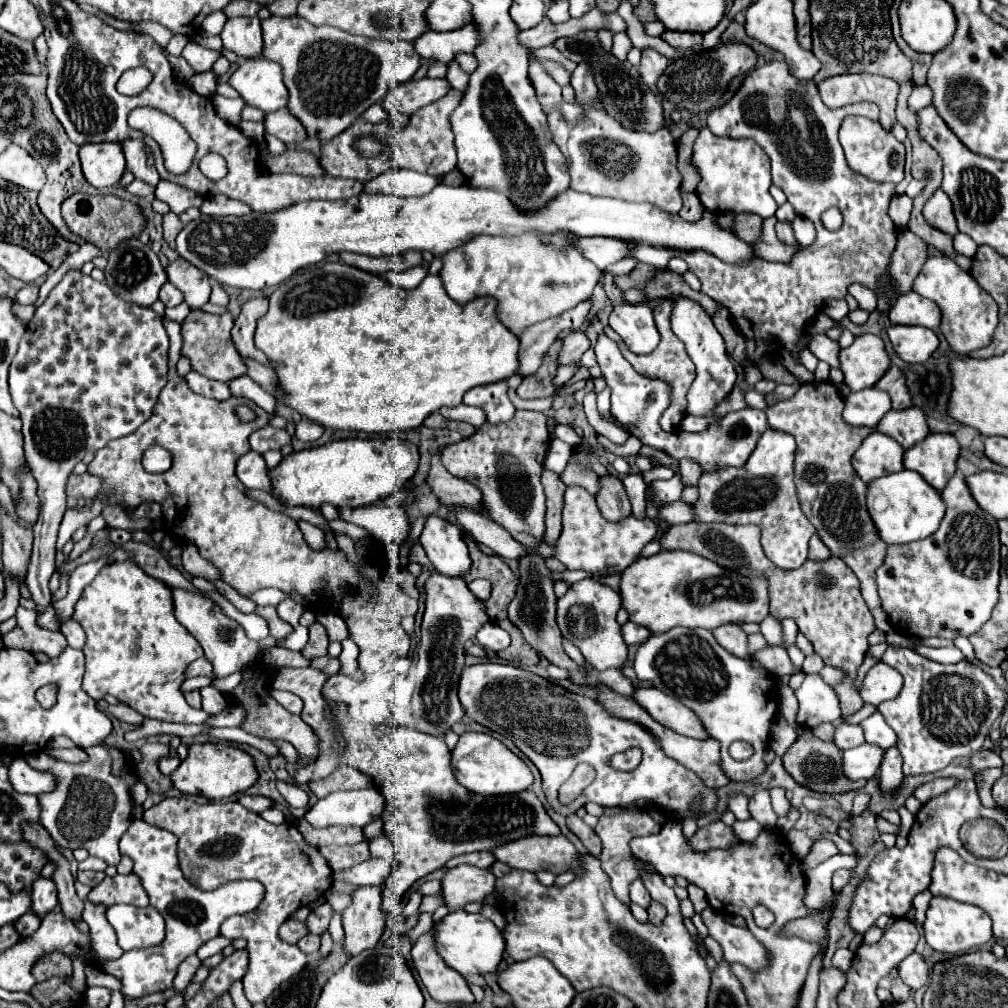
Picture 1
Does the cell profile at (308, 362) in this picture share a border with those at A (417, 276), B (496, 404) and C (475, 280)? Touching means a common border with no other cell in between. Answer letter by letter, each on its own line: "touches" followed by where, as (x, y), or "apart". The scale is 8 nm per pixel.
A: touches (404, 289)
B: touches (481, 385)
C: touches (478, 297)

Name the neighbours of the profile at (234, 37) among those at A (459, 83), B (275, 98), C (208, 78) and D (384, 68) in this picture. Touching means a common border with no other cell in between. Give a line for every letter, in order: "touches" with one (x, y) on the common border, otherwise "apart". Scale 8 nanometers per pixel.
A: apart
B: touches (251, 57)
C: apart
D: touches (262, 37)

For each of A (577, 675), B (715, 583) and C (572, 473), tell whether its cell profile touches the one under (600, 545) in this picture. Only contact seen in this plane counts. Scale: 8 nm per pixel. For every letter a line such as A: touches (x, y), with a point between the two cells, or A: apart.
A: touches (538, 555)
B: touches (629, 566)
C: touches (582, 488)

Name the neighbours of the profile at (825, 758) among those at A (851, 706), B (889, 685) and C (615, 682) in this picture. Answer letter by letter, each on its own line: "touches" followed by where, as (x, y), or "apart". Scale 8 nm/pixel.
A: apart
B: apart
C: apart

